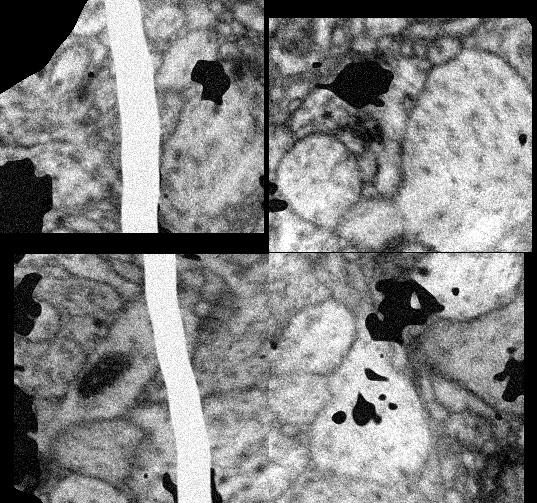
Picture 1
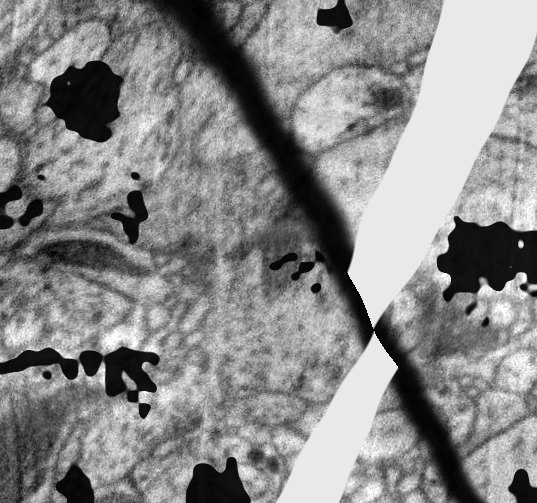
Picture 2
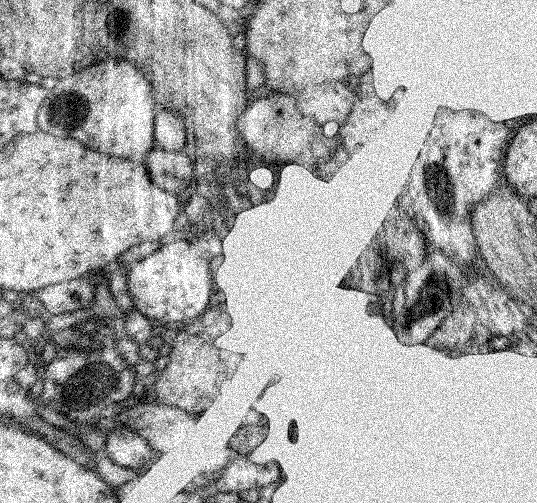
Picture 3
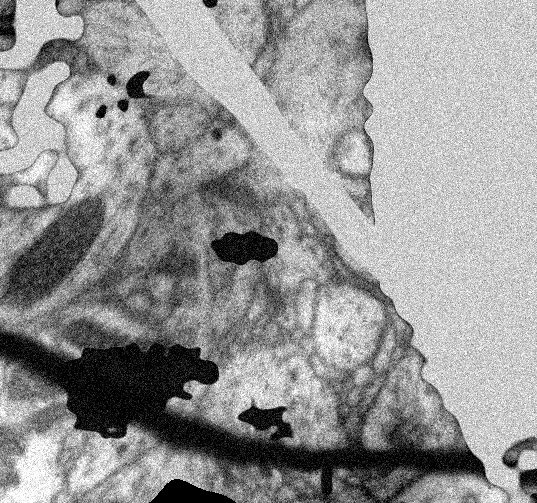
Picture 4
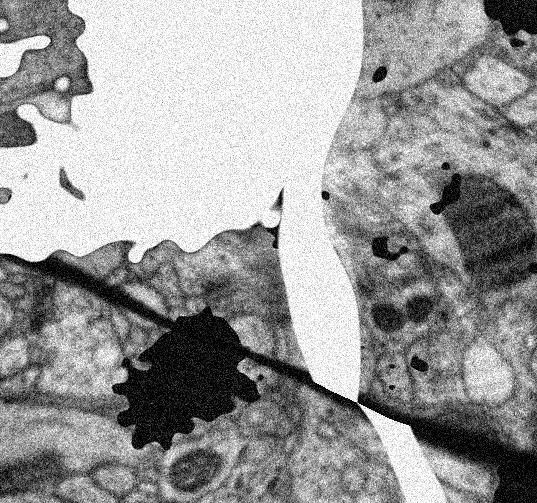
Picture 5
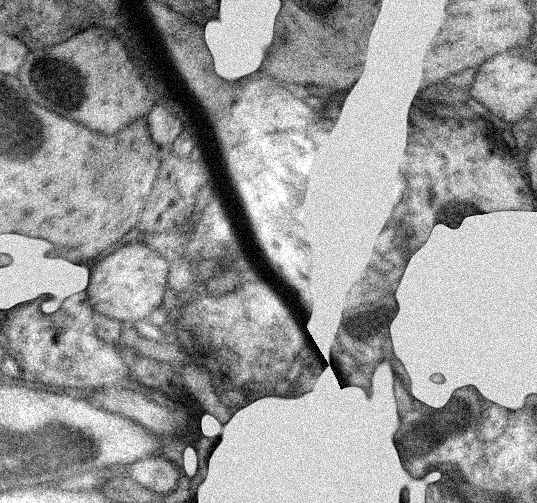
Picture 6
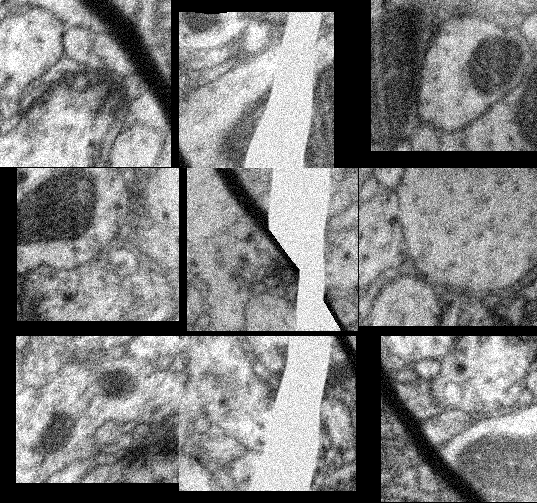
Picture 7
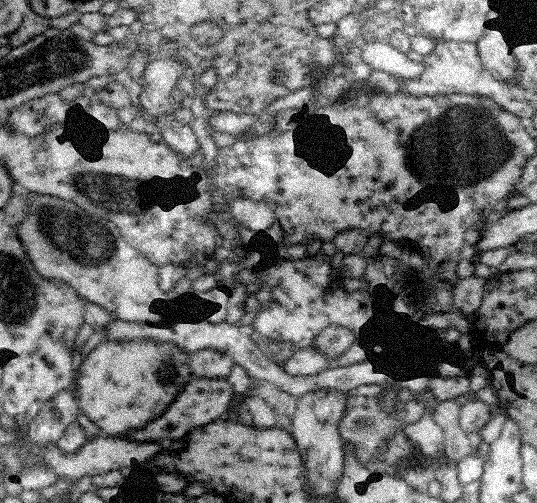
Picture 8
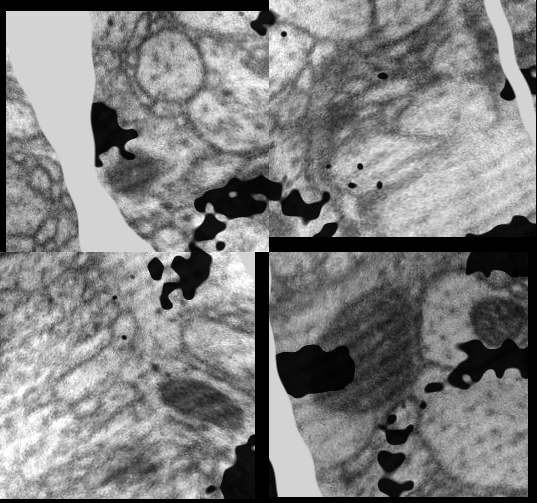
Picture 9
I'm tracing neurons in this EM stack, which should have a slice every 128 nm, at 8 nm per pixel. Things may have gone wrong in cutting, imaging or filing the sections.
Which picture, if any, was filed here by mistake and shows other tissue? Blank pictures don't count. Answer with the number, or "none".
8

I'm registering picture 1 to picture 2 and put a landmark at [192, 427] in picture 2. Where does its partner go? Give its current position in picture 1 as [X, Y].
[67, 138]

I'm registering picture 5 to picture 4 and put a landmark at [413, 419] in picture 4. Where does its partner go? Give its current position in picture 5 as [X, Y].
[84, 368]

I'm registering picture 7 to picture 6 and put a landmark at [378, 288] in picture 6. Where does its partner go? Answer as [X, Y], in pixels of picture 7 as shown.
[157, 248]

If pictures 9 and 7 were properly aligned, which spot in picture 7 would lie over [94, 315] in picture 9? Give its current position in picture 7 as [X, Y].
[154, 287]

